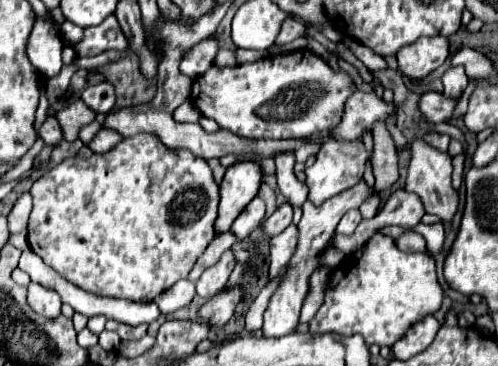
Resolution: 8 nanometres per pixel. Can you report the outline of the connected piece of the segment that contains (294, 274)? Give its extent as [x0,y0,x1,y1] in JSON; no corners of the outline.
[263,181,373,337]

